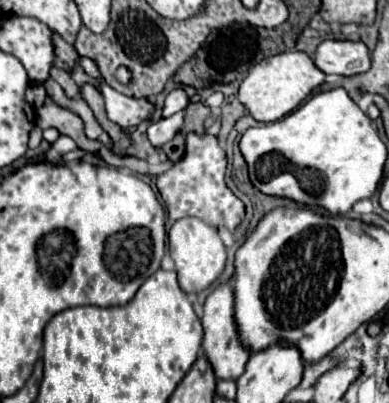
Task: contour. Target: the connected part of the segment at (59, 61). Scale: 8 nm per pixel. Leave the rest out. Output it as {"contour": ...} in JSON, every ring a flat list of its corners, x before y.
{"contour":[[53,33,53,45,55,45,55,67,63,69,67,73,71,73,75,69,75,65,79,63,79,53,75,51,75,47,67,41,63,41,57,33]]}

